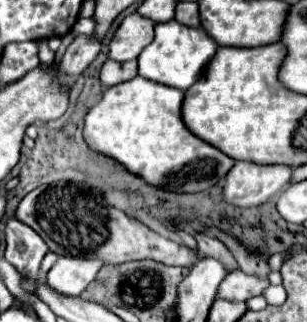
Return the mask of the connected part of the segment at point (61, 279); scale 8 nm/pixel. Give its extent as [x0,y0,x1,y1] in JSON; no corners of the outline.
[47,256,103,296]

